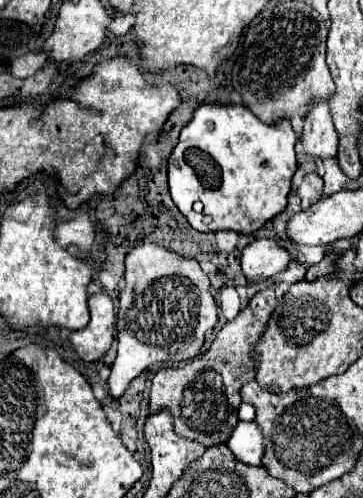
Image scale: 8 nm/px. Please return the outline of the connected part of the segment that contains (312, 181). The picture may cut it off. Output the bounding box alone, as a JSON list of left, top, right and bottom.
[297,173,323,211]

